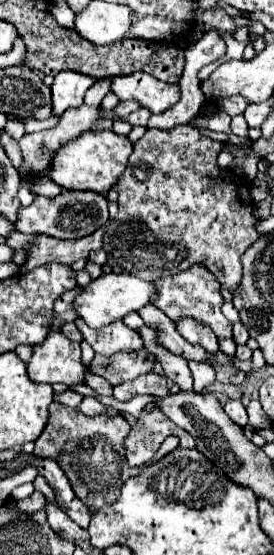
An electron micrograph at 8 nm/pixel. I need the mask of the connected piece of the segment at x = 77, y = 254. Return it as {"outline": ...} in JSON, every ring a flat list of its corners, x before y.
{"outline":[[97,229,93,235,85,239,71,239,71,241,39,235,35,239,35,245,29,249,29,259,25,265,21,265,21,271,31,271,49,263,71,265,77,259,87,259,91,251,103,247,103,235,105,229]]}

